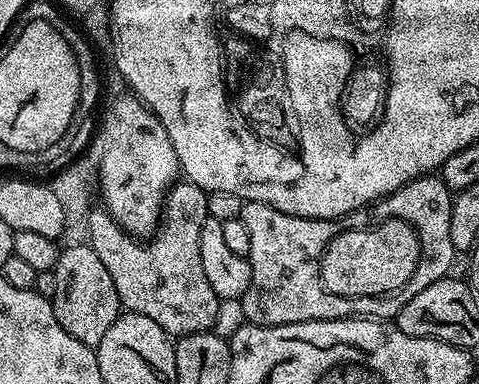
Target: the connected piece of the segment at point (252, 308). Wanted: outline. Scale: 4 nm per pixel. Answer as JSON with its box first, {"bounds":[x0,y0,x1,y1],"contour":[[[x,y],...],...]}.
{"bounds":[238,173,458,327],"contour":[[[429,173],[412,179],[406,185],[399,187],[397,191],[391,191],[383,199],[375,204],[380,217],[404,219],[411,225],[416,234],[420,236],[422,254],[418,261],[418,269],[414,269],[414,277],[406,281],[401,291],[391,291],[389,295],[371,295],[361,299],[347,299],[341,295],[332,295],[320,283],[320,258],[328,248],[328,243],[342,230],[341,220],[338,219],[307,219],[306,217],[294,217],[290,213],[282,213],[265,203],[245,202],[238,218],[239,225],[244,226],[248,234],[248,251],[246,258],[252,270],[250,289],[242,297],[244,303],[244,315],[249,324],[258,327],[277,327],[278,325],[290,325],[291,323],[307,323],[319,319],[351,319],[353,317],[371,317],[381,321],[395,320],[398,313],[402,313],[402,305],[410,301],[422,289],[434,285],[434,281],[445,278],[452,267],[452,262],[458,259],[458,252],[454,249],[454,241],[450,241],[450,209],[452,208],[453,192],[435,174]]]}

